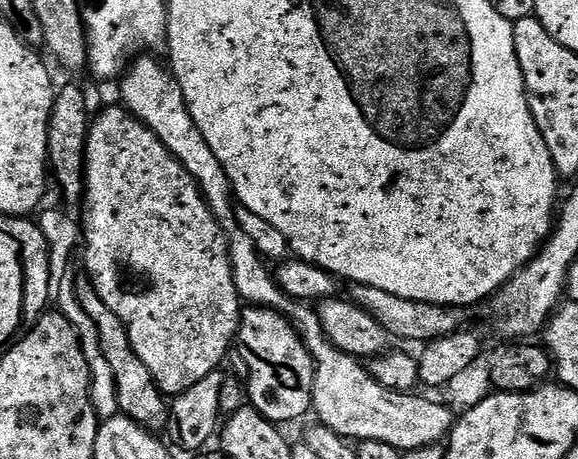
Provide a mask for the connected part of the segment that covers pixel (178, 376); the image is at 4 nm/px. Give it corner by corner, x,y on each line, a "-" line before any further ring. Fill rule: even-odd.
116,105
107,107
99,116
97,114
90,120
88,129
87,147
84,149
84,193
81,200
83,207
83,219
81,218
82,242
87,242
87,268
86,274
91,283
97,289
101,301
121,317
125,329
129,333
129,341
141,361
145,361
145,369
153,375
153,381
158,385
164,396
174,397
185,393
185,389
193,389
197,381
209,377
209,373
220,370
224,365
223,358
227,350
232,350
239,332
239,318
241,312
241,300
237,293
237,285
233,281
233,269
231,268
231,254
227,248
227,235
223,232
223,224
213,217
210,205
199,191
199,186
194,177
185,169
185,165
155,134
144,125
141,120
131,114
126,107

